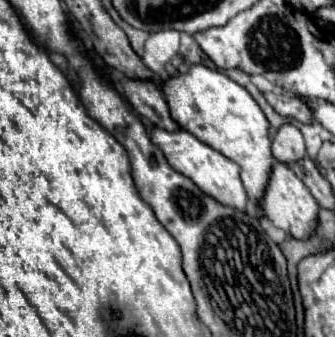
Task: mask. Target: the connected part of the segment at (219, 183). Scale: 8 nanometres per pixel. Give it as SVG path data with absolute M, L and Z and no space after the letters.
M150 126L150 140L160 146L160 150L164 152L168 164L188 176L204 194L216 198L220 204L224 206L232 206L232 208L240 208L244 210L246 208L246 200L248 200L248 194L242 186L242 180L240 180L240 166L232 160L228 160L224 154L220 154L218 150L210 148L208 144L200 142L196 136L192 136L188 130L176 130L176 132L168 132L168 130L162 130L158 126Z

